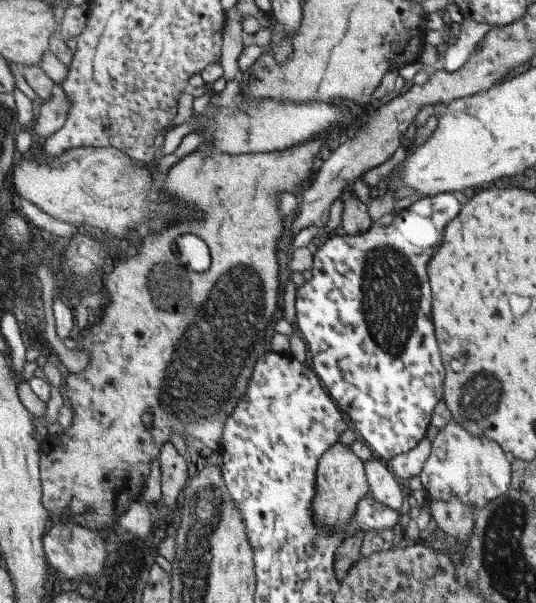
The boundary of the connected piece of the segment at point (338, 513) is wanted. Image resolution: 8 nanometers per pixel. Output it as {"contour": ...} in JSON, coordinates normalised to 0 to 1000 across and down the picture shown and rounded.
{"contour":[[[627,733],[597,758],[590,781],[590,821],[582,828],[586,866],[608,869],[606,879],[619,884],[642,877],[649,862],[664,852],[664,839],[683,823],[688,803],[681,786],[679,765],[657,750],[649,736]]]}

